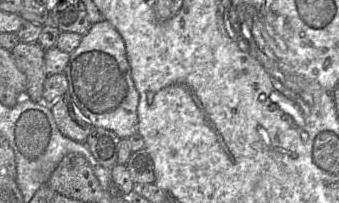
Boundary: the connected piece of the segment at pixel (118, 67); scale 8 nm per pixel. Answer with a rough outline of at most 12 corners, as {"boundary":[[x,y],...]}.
{"boundary":[[104,20],[69,54],[68,94],[93,127],[138,132],[124,40]]}

